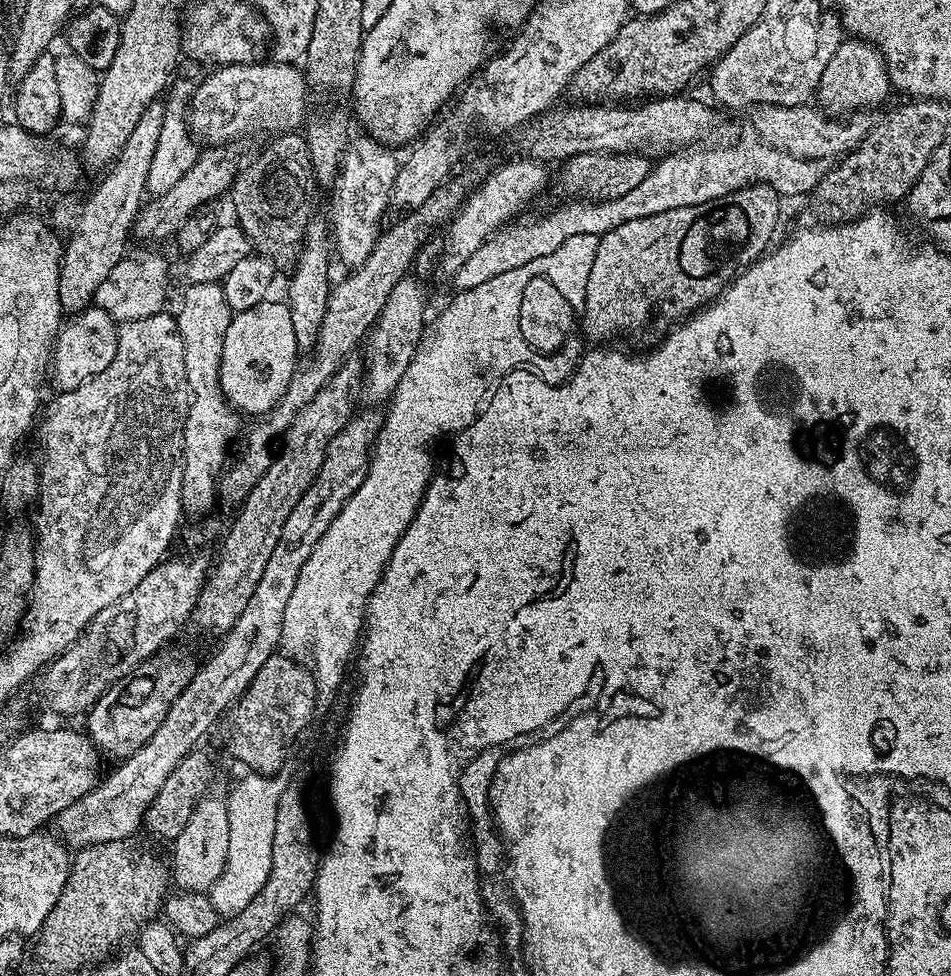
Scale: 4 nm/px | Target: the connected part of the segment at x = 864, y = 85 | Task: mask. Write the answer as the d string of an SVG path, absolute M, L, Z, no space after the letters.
M845 38L840 41L838 50L834 50L834 58L826 62L826 70L822 70L815 99L825 113L844 118L849 114L860 114L856 112L862 111L863 108L872 108L875 104L882 103L888 92L890 93L888 68L884 65L884 55L879 48L869 44L867 40Z

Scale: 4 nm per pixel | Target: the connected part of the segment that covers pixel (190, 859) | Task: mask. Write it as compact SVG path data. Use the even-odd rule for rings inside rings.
M223 791L211 792L196 801L196 806L190 814L190 822L186 822L186 826L182 826L182 834L178 834L176 839L171 841L170 876L177 889L207 893L214 886L214 882L218 882L228 861L230 850L228 802Z

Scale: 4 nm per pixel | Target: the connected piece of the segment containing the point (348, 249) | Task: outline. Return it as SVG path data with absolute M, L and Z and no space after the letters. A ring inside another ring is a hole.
M371 138L353 139L344 149L340 160L340 173L336 175L334 191L336 205L332 208L330 228L334 235L334 252L345 264L345 269L360 268L362 262L374 250L376 238L382 231L380 219L384 216L384 204L392 198L392 183L396 181L397 157L392 157L387 147Z

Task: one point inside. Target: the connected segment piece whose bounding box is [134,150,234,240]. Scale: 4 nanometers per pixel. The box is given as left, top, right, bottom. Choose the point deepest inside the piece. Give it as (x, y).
(211, 176)

